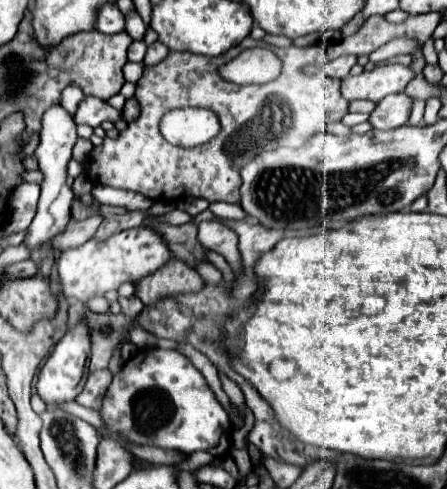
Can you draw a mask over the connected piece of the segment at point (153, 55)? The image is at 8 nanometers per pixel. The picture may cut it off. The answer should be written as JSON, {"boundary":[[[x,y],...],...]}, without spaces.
{"boundary":[[[158,40],[148,48],[146,52],[146,58],[144,58],[144,64],[158,64],[158,60],[164,60],[166,58],[166,52],[168,48],[162,46]]]}

